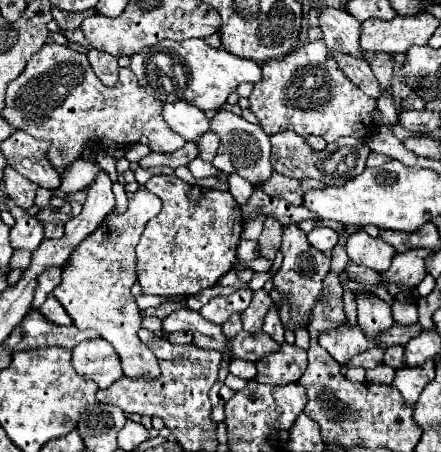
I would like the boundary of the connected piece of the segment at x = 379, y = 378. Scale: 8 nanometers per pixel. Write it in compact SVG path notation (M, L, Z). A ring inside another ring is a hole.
M380 364L372 370L366 370L366 382L370 382L370 384L392 384L394 374L396 374L396 370L392 366Z

